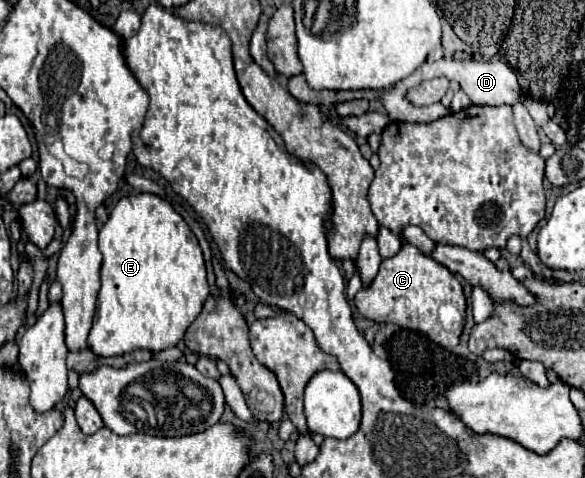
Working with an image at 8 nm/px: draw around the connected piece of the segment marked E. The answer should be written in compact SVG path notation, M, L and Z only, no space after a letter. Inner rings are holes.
M141 192L125 196L115 204L109 220L99 230L99 250L103 254L101 290L93 328L87 338L89 348L99 356L119 356L133 350L159 352L175 346L209 296L203 252L183 216L157 194Z

